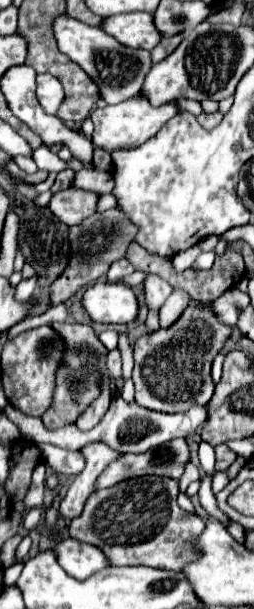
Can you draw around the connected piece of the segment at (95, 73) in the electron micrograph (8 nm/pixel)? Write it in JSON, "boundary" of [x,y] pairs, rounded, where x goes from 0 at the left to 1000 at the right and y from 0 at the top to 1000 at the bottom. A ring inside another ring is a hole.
{"boundary":[[[272,26],[217,30],[209,49],[232,82],[264,89],[287,102],[303,102],[350,122],[350,128],[366,128],[366,135],[382,135],[382,144],[398,148],[398,164],[413,164],[421,171],[461,171],[555,151],[563,131],[602,105],[587,95],[587,82],[476,76],[437,56],[413,56],[398,46],[335,43],[327,36],[303,36]]]}

